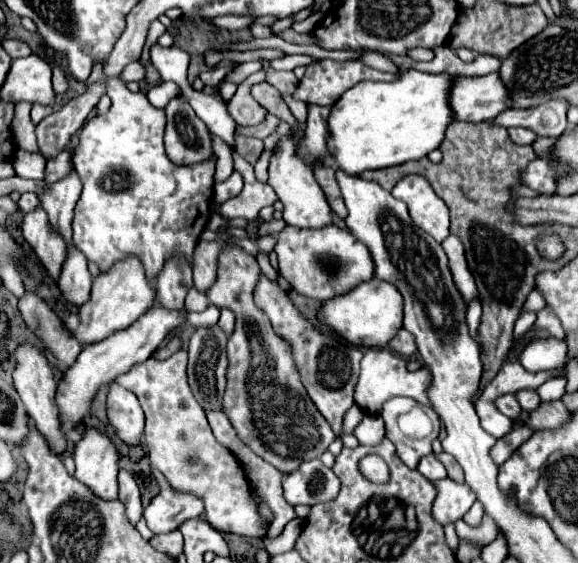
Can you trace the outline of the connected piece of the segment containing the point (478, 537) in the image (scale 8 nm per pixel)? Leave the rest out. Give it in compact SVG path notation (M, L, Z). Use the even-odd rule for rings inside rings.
M483 515L481 523L477 527L471 527L463 519L459 519L455 523L455 529L457 529L457 535L459 537L469 537L471 541L477 541L481 547L487 545L487 543L491 543L497 537L497 533L499 533L495 521L489 515Z

